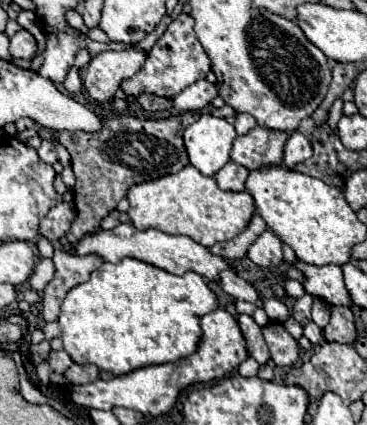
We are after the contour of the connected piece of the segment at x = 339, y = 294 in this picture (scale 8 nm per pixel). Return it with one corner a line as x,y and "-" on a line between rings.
297,260
292,266
305,272
307,280
303,282
303,288
311,296
317,296
335,306
351,304
351,298
347,294
345,282
343,282
343,272
339,266
335,266
335,264
311,266
300,260

